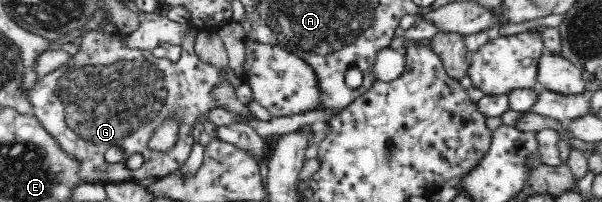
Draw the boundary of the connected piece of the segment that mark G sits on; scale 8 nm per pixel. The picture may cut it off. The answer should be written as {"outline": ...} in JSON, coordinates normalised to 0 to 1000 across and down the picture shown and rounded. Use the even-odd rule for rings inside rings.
{"outline":[[[314,114],[306,153],[302,257],[294,302],[281,287],[261,287],[251,252],[214,243],[203,198],[203,168],[171,168],[164,119],[136,163],[135,203],[125,272],[120,272],[108,322],[85,361],[66,376],[47,460],[55,569],[68,624],[81,653],[98,728],[118,782],[128,797],[130,891],[150,911],[191,911],[198,901],[243,901],[248,886],[274,876],[287,861],[314,777],[324,698],[321,639],[334,579],[344,579],[354,540],[367,530],[357,441],[367,421],[370,347],[337,307],[322,257],[324,203],[332,139]],[[277,564],[301,574],[302,629],[297,698],[287,728],[287,787],[251,787],[254,757],[244,728],[248,673],[267,609]],[[219,757],[236,757],[236,822],[221,847],[208,837],[208,802]]]}

